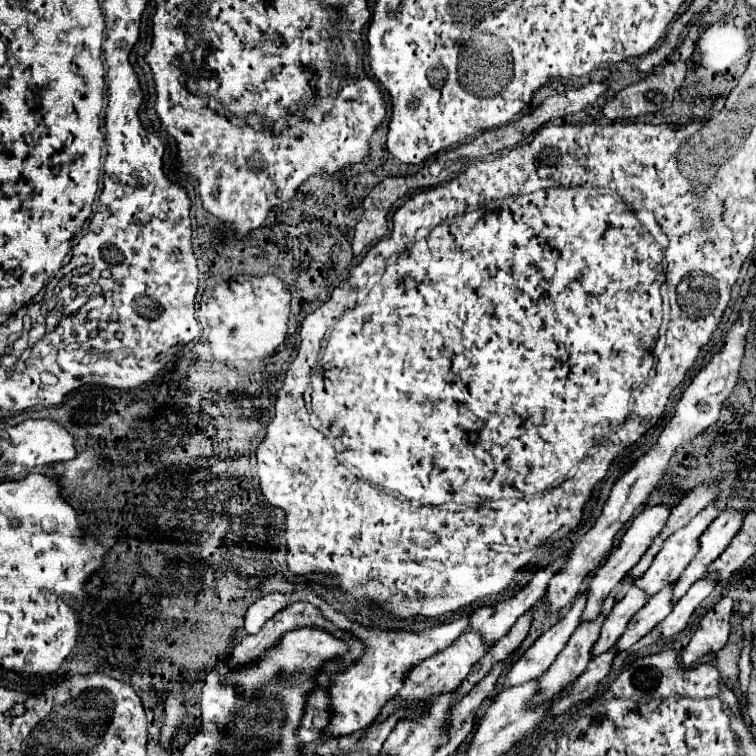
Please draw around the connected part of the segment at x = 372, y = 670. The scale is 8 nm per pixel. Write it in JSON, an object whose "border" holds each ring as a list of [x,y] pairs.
{"border":[[[465,614],[455,622],[439,624],[439,626],[421,630],[421,632],[367,628],[367,626],[353,622],[349,632],[367,644],[367,652],[363,658],[357,660],[355,666],[345,670],[343,674],[333,676],[333,686],[331,686],[333,716],[331,716],[331,726],[327,728],[327,736],[351,734],[351,732],[363,730],[365,726],[375,722],[381,708],[401,690],[401,680],[403,680],[403,674],[407,672],[407,668],[419,664],[423,658],[429,658],[431,654],[443,650],[455,638],[459,638],[467,630],[469,618],[471,618],[471,614]]]}

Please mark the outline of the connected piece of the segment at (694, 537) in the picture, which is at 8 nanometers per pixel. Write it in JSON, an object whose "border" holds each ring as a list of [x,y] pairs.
{"border":[[[709,504],[685,528],[671,534],[665,540],[661,552],[655,556],[655,562],[651,564],[651,568],[639,578],[637,586],[641,586],[653,596],[669,582],[675,582],[679,574],[687,568],[691,558],[695,558],[695,554],[699,552],[701,534],[709,528],[709,524],[719,514],[721,514],[721,508],[717,508],[715,504]]]}

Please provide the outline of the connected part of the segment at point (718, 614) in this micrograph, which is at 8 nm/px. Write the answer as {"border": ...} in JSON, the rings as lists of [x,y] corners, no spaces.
{"border":[[[723,598],[719,604],[713,606],[713,610],[709,610],[703,616],[701,626],[695,630],[695,634],[691,636],[691,642],[681,652],[681,662],[685,666],[691,666],[701,656],[721,650],[729,638],[731,616],[733,616],[733,600]]]}

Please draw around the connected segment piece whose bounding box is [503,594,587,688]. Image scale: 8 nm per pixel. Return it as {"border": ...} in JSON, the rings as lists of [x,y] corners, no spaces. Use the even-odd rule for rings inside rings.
{"border":[[[581,594],[579,598],[575,598],[575,602],[571,604],[571,610],[555,626],[551,626],[547,632],[543,632],[533,642],[533,646],[529,646],[525,650],[525,654],[509,668],[509,672],[503,680],[503,688],[517,686],[517,684],[543,676],[543,672],[551,666],[551,662],[567,646],[569,638],[581,624],[585,606],[587,606],[587,594]]]}

